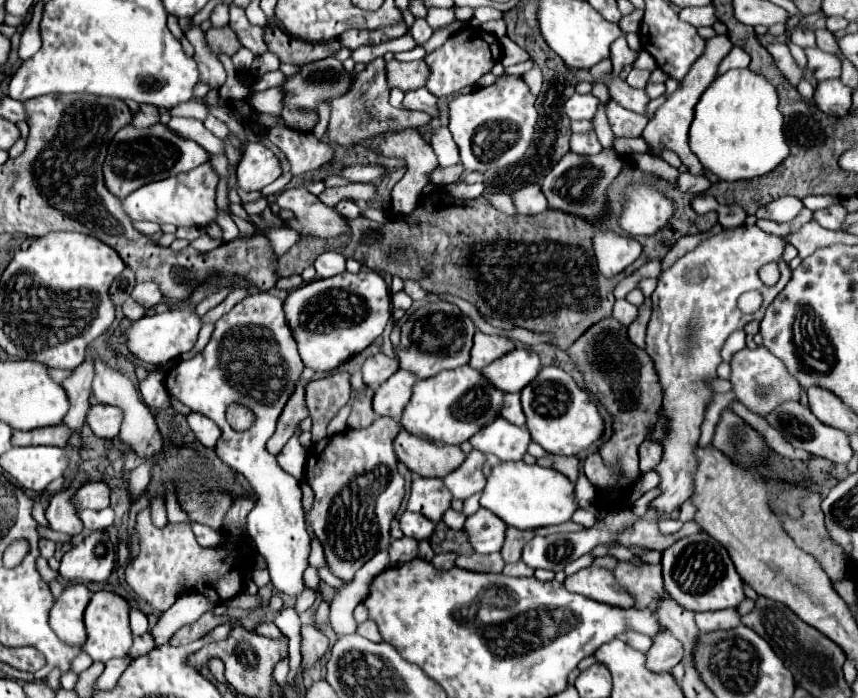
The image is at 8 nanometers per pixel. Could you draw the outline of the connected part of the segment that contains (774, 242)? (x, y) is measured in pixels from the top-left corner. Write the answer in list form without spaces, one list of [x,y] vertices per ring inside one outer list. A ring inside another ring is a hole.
[[[756,225],[722,229],[658,277],[658,287],[652,293],[652,317],[646,327],[646,353],[652,357],[654,369],[660,375],[664,393],[662,415],[666,419],[664,457],[656,467],[662,477],[662,495],[650,503],[658,511],[670,513],[690,499],[694,491],[694,469],[698,467],[698,461],[694,461],[694,445],[698,445],[700,425],[714,395],[706,381],[716,377],[716,367],[722,363],[720,349],[728,335],[754,319],[760,321],[770,301],[790,279],[788,263],[780,261],[782,249],[784,241],[780,241],[780,237],[760,231]],[[770,261],[778,261],[780,269],[780,279],[772,287],[764,285],[758,277],[758,269]],[[750,289],[758,289],[764,301],[754,315],[744,315],[736,301]]]

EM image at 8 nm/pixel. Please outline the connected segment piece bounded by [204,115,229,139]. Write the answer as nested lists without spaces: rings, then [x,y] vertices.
[[[210,115],[206,121],[204,121],[204,125],[206,125],[208,130],[220,139],[226,138],[229,133],[229,129],[226,124],[221,122],[219,119],[212,119],[212,115]]]

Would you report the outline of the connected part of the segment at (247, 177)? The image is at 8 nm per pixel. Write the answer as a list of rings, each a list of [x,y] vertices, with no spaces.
[[[248,143],[238,165],[238,187],[244,191],[260,191],[282,175],[280,159],[262,143]]]

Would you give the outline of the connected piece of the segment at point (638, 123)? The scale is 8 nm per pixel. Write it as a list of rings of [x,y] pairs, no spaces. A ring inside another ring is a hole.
[[[616,101],[608,103],[606,113],[608,113],[608,121],[616,137],[640,137],[642,129],[648,123],[646,117],[620,107]]]

